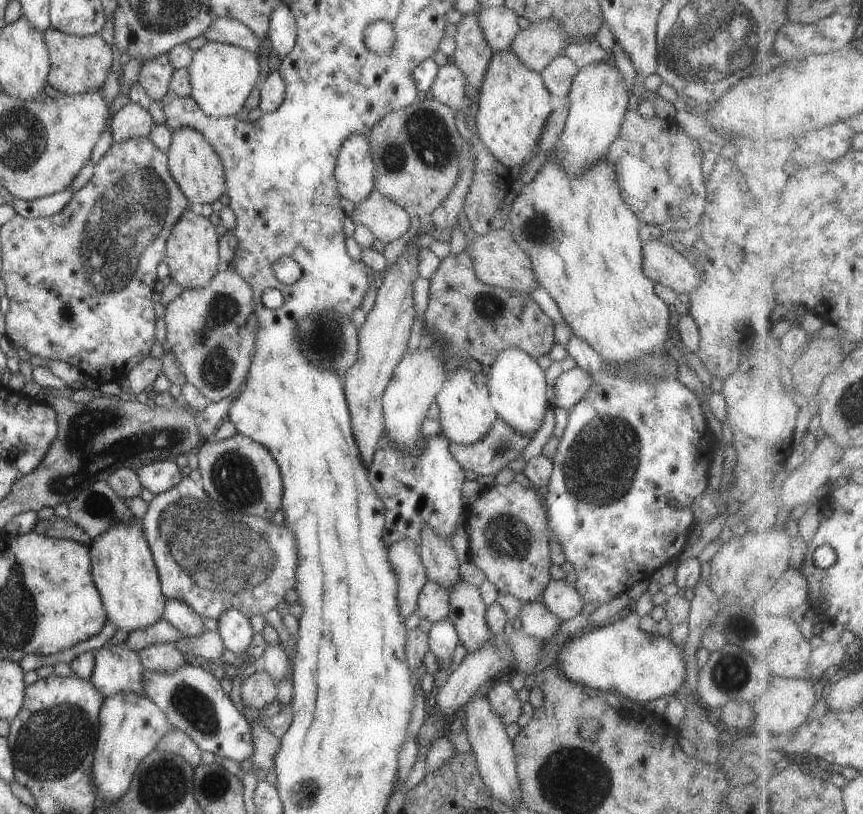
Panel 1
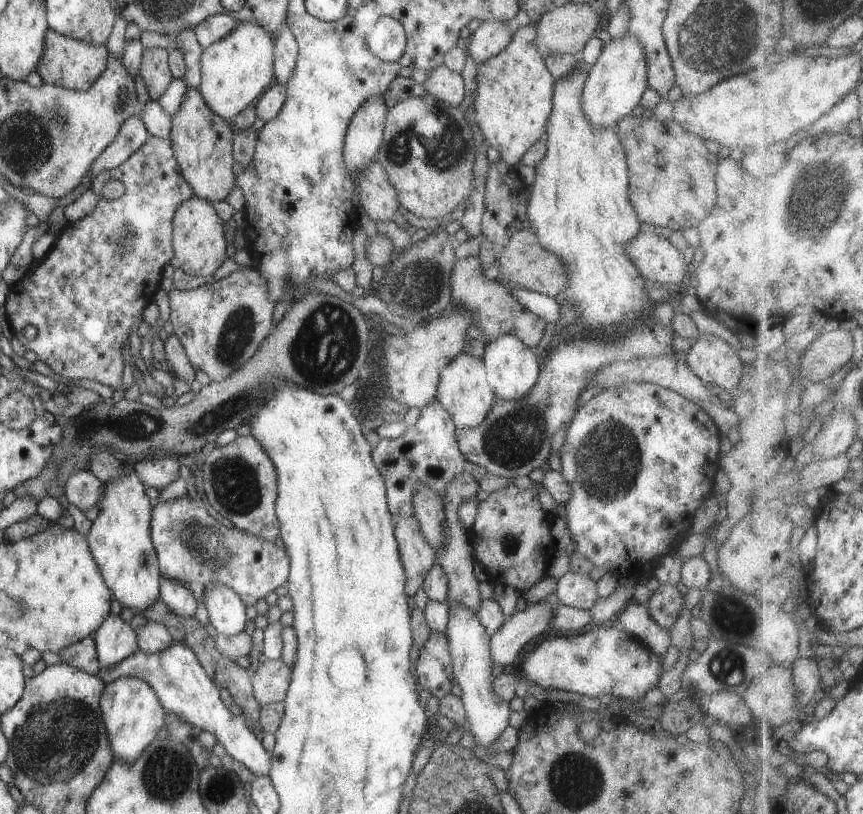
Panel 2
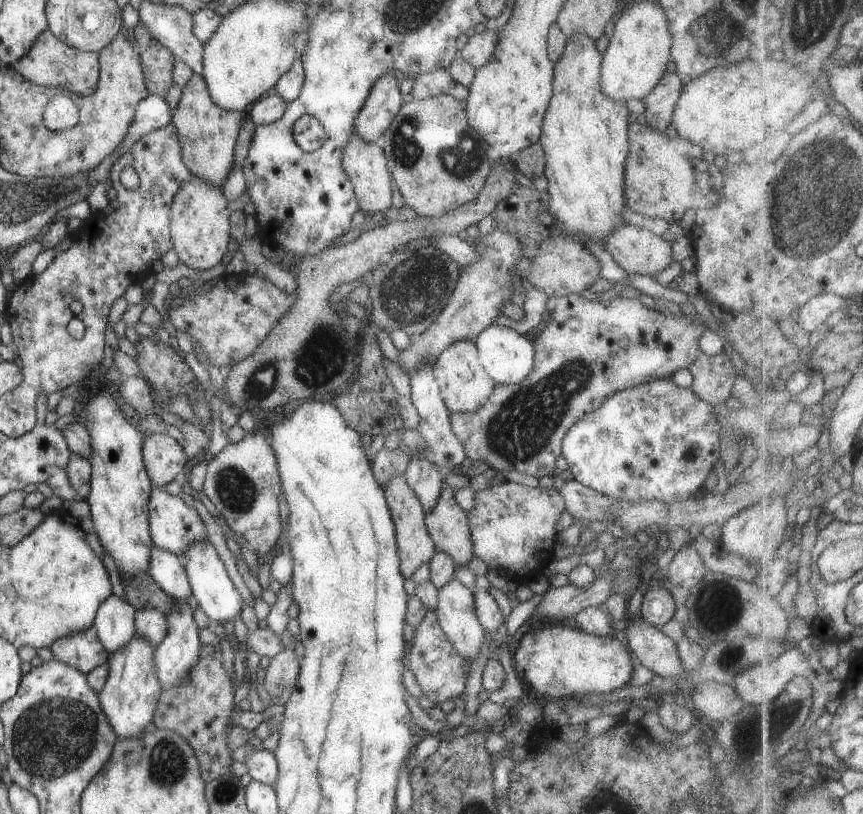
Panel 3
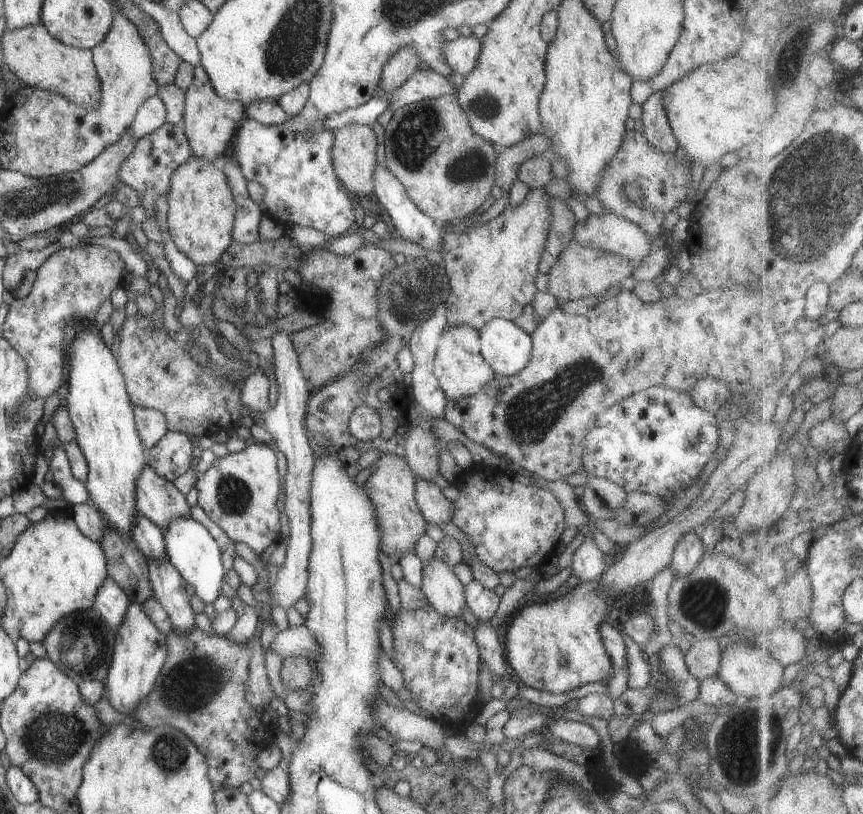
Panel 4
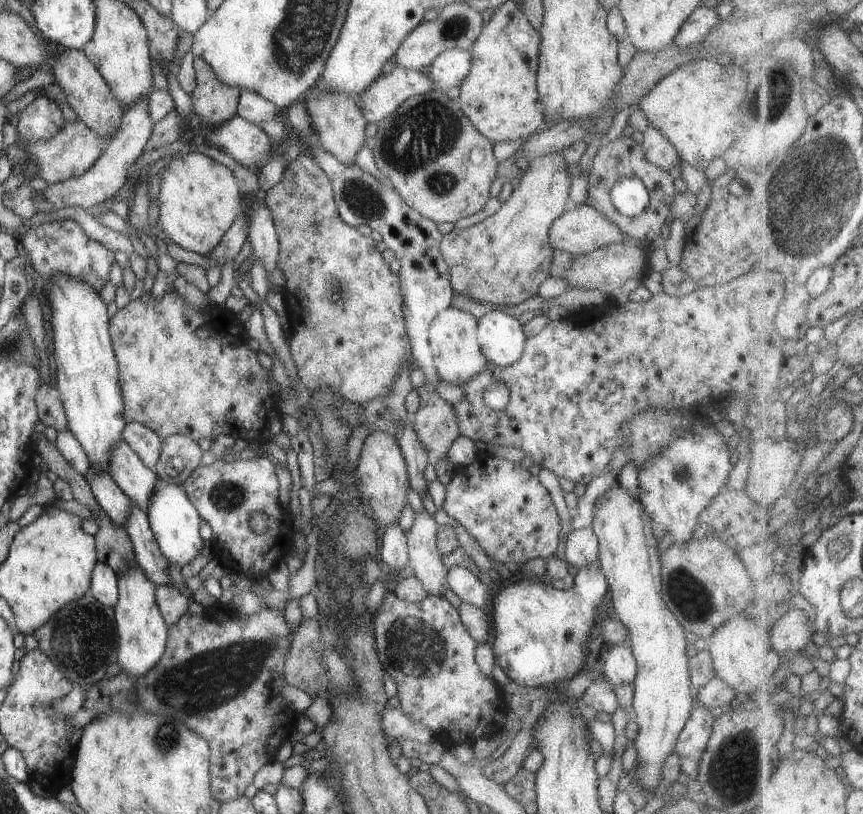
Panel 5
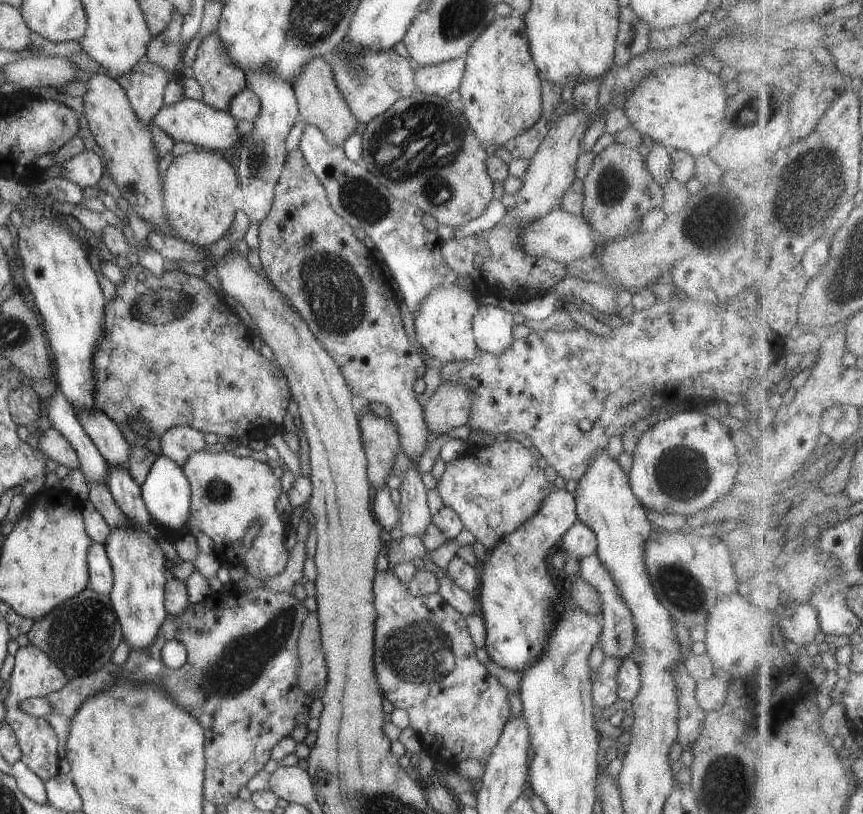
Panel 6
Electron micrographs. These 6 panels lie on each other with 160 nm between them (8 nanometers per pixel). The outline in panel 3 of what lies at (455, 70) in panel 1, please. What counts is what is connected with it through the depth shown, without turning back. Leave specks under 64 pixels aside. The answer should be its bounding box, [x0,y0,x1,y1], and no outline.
[409,69,468,102]

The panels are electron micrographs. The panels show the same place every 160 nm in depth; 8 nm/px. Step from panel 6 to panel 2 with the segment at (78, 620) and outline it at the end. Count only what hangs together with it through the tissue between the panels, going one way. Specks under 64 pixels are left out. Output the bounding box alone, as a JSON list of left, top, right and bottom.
[57,633,100,675]

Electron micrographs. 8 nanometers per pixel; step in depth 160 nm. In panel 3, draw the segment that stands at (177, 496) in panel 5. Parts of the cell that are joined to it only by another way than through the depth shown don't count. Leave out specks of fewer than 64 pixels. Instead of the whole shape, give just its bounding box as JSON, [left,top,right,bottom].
[180,538,241,624]

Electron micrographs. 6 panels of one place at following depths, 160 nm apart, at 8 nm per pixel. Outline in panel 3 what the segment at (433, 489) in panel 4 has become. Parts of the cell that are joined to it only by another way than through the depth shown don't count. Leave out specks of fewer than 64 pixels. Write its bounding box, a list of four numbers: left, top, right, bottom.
[424,486,473,568]

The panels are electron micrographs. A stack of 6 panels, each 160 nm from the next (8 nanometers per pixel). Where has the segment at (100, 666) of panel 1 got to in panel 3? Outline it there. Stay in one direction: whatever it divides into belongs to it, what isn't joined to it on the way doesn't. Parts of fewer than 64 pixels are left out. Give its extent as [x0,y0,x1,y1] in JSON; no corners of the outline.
[92,595,134,654]

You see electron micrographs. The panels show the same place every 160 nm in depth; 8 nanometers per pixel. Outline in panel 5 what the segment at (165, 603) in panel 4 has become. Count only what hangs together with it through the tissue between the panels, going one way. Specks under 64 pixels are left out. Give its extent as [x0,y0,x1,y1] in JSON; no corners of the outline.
[123,502,169,586]

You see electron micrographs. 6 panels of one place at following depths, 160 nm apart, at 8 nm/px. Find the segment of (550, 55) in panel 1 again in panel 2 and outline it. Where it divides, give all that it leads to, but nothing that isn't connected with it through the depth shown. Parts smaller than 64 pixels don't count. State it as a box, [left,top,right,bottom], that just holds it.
[536,1,599,60]

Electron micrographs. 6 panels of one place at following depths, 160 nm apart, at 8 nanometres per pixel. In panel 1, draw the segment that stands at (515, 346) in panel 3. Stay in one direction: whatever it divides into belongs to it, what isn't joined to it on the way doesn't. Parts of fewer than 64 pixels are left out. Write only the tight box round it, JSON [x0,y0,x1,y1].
[487,347,548,434]

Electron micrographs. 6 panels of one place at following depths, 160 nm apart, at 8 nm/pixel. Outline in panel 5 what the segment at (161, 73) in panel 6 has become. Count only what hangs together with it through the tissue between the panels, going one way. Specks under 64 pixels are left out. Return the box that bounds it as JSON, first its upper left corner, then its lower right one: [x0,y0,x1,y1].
[40,95,153,211]

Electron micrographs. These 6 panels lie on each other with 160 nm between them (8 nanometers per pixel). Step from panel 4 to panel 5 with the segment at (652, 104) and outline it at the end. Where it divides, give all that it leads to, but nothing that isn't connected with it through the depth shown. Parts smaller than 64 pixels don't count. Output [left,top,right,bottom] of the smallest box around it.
[640,125,679,171]

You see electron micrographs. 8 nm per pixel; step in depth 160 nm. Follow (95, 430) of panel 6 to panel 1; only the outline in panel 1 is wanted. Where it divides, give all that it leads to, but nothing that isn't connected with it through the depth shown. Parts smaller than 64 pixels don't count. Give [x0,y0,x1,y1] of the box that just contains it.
[139,477,297,619]

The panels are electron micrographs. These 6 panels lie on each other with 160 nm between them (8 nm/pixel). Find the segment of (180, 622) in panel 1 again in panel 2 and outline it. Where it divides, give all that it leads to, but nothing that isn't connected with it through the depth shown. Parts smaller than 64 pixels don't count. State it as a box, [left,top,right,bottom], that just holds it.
[158,577,199,617]

